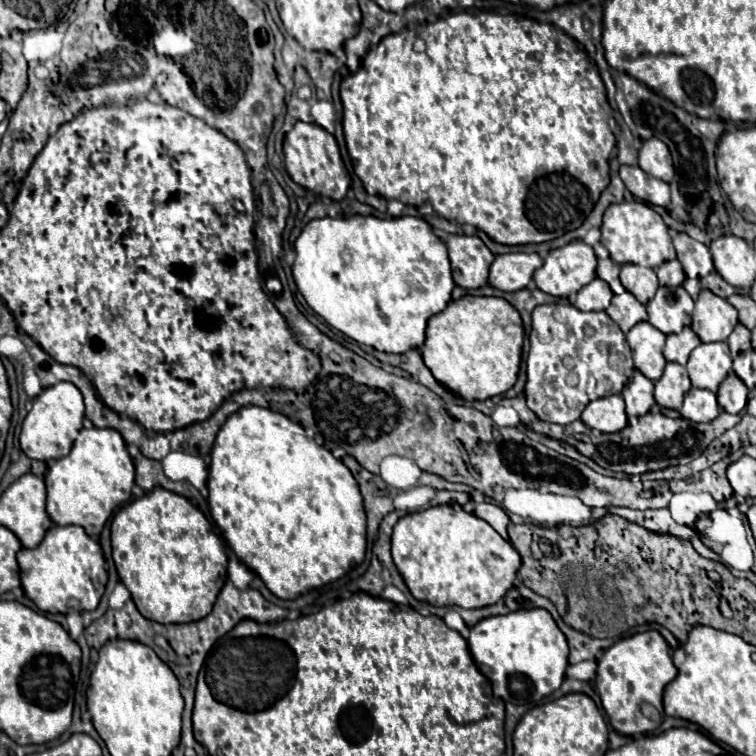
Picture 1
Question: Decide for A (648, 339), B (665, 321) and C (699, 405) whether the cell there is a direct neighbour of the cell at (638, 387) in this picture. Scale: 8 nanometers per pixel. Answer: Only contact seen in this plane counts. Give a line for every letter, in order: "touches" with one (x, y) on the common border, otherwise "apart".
A: touches (645, 375)
B: apart
C: apart

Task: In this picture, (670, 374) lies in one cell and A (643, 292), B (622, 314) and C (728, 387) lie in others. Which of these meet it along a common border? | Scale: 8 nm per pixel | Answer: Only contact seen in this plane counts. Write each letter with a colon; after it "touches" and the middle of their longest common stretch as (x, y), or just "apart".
A: apart
B: apart
C: apart

